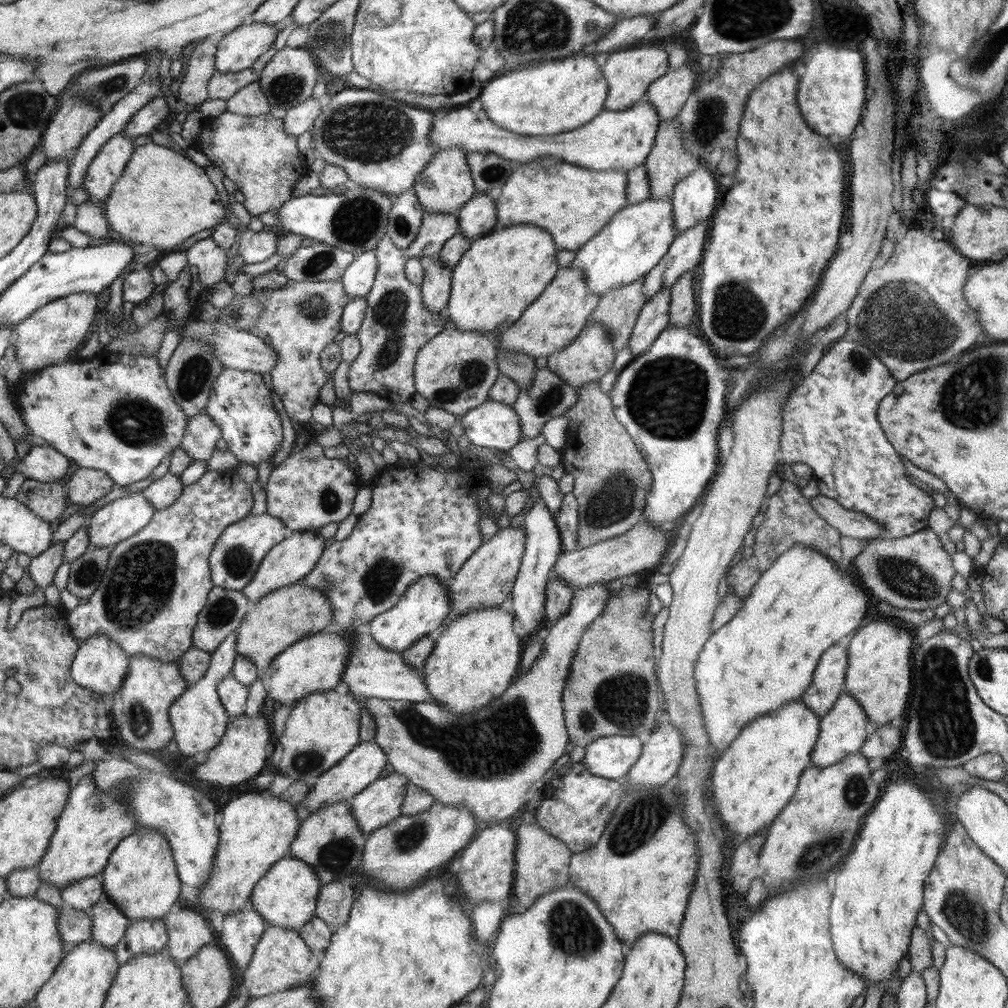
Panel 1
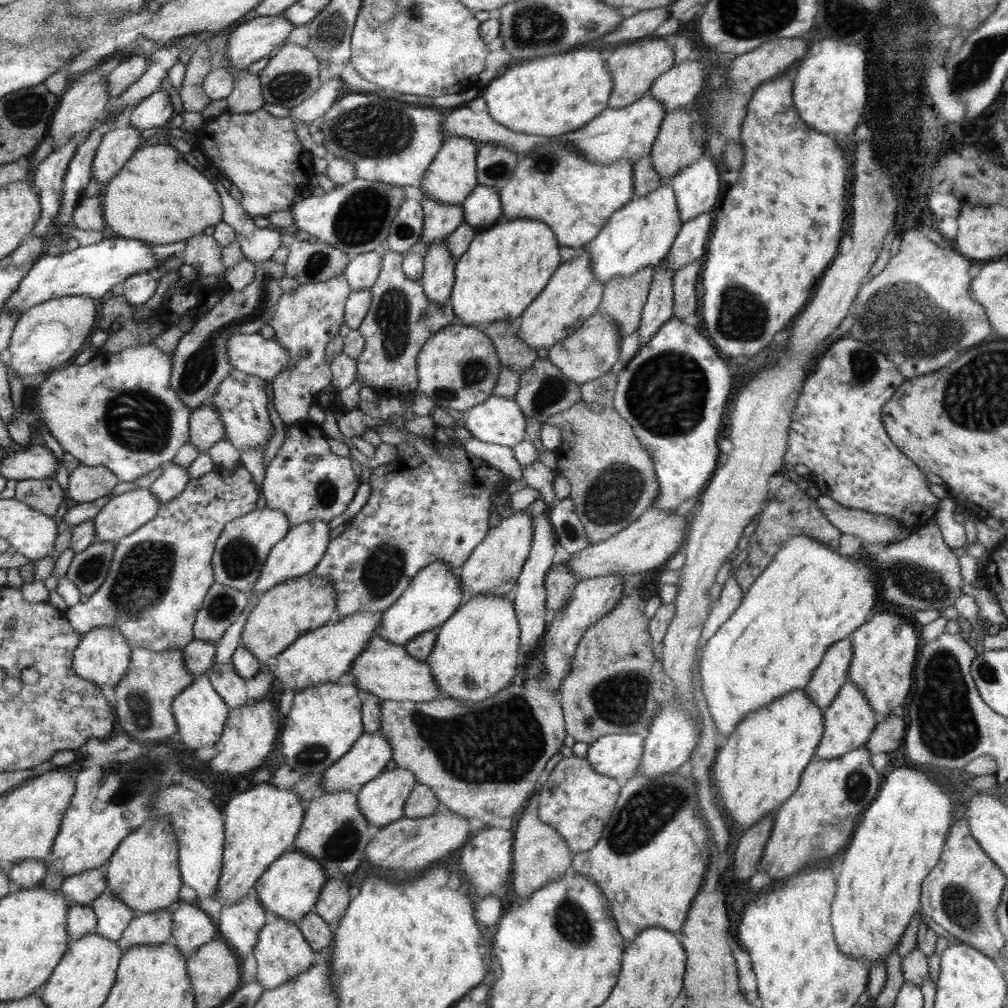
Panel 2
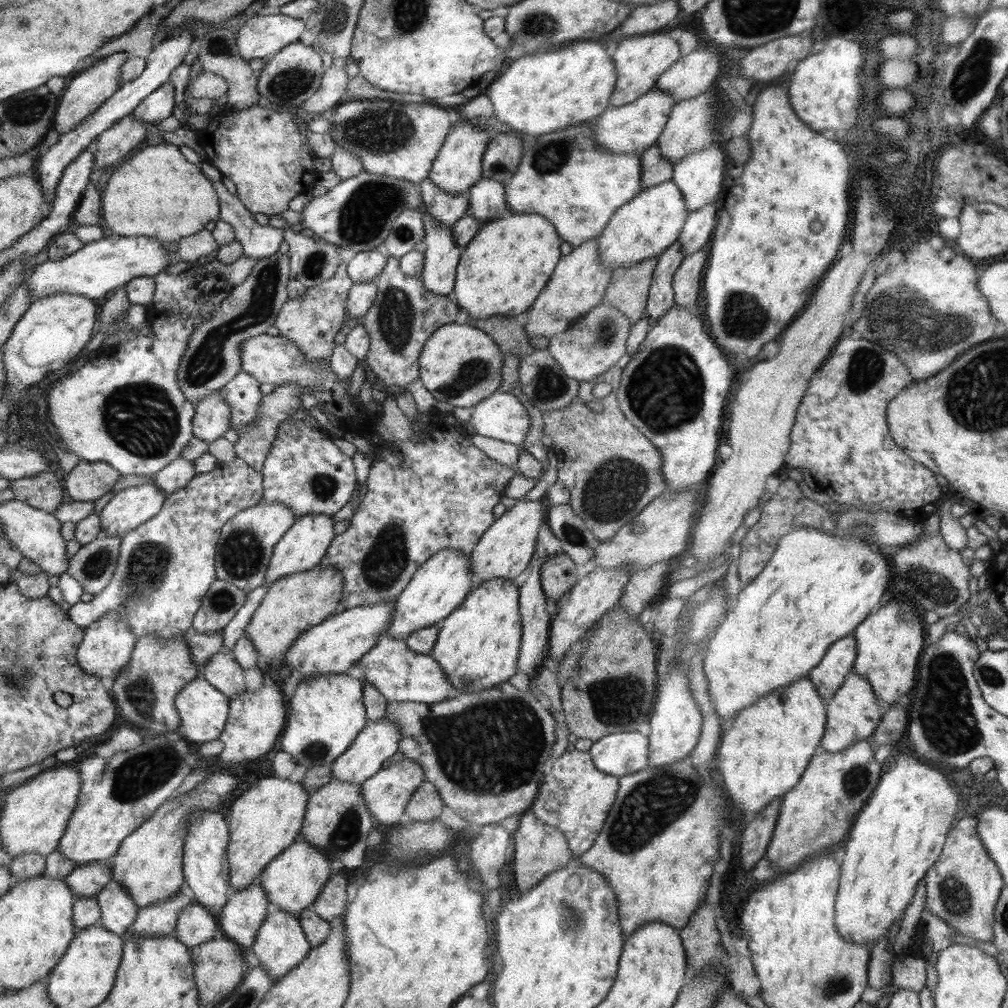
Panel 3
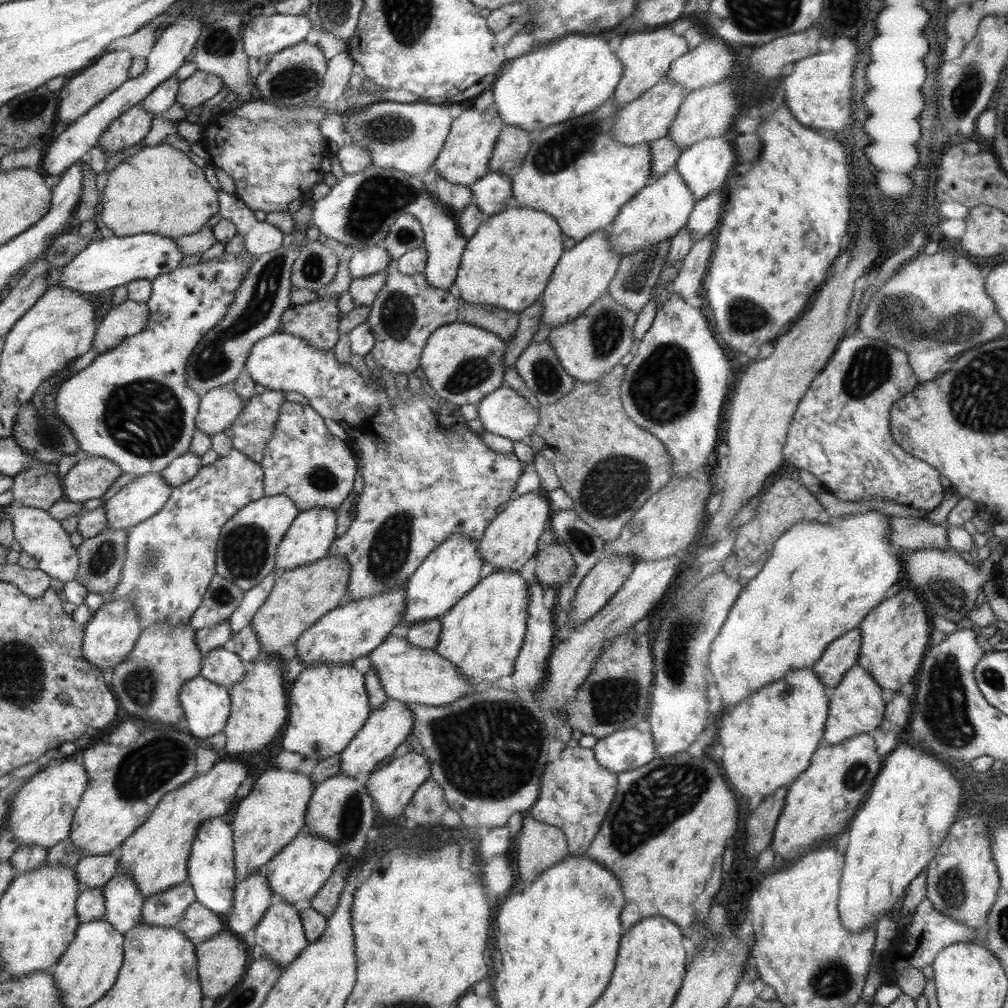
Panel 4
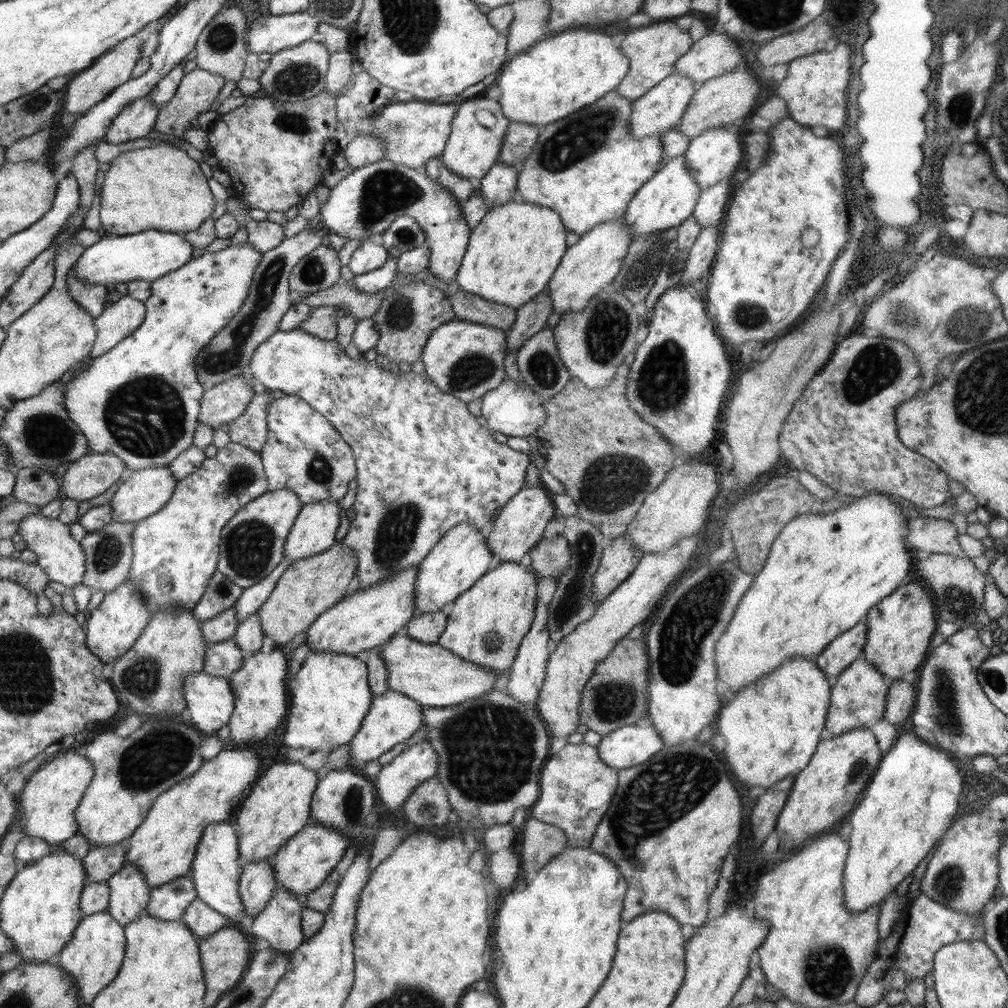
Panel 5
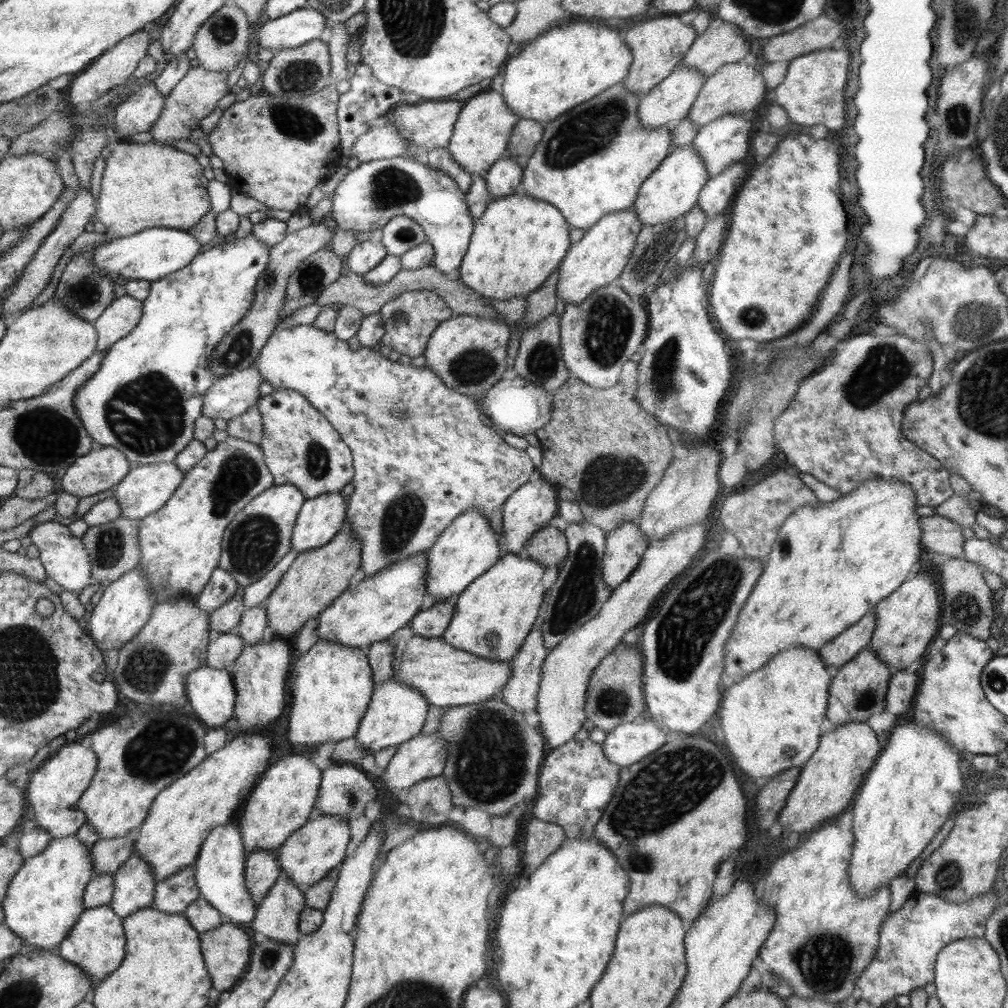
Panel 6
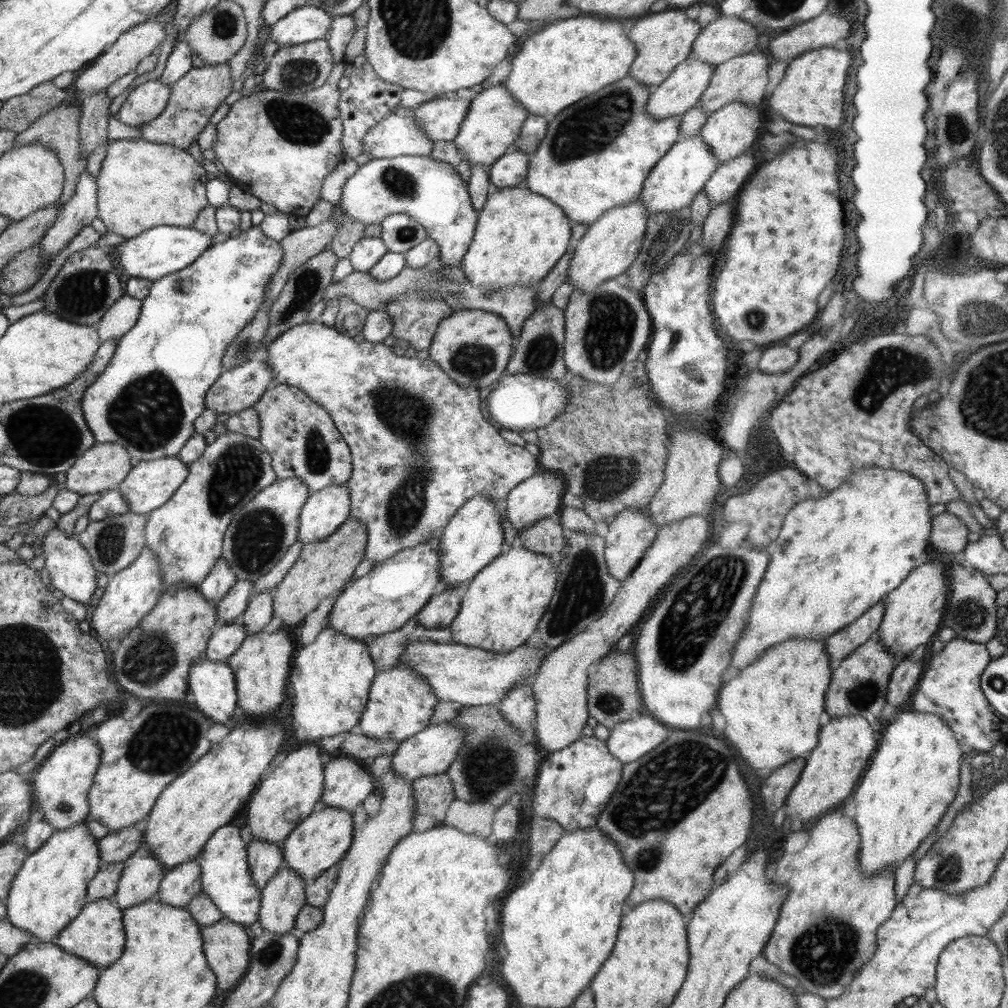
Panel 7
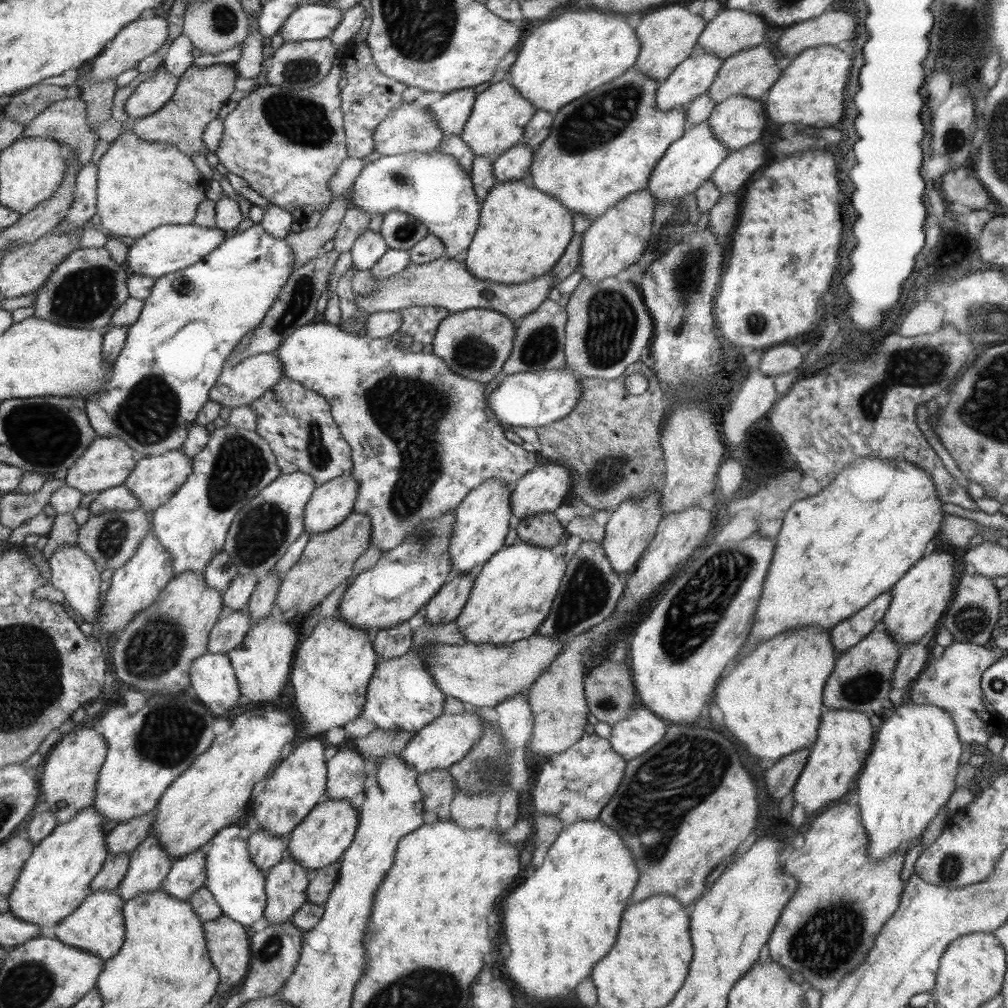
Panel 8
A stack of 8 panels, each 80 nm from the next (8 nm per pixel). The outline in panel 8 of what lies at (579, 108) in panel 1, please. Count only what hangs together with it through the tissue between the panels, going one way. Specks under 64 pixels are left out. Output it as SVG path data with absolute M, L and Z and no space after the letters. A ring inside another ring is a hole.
M568 10L548 19L526 36L508 79L536 108L555 114L564 105L622 76L634 66L639 52L639 38L624 16Z

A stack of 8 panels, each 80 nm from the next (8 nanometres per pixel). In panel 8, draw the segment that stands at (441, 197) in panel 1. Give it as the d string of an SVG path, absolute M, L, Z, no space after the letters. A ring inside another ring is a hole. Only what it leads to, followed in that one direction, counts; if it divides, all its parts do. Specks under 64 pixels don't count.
M506 78L476 95L471 115L460 138L472 149L475 156L484 154L490 160L495 160L522 139L526 123L537 110L512 86L510 79Z

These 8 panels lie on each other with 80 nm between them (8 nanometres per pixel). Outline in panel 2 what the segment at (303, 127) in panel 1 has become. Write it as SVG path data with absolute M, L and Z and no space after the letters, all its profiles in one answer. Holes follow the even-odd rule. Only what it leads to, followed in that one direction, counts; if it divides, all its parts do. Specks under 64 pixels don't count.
M331 76L330 79L320 85L319 89L308 99L301 102L298 106L291 109L291 120L294 125L304 123L307 127L310 127L316 118L321 118L321 116L332 106L332 103L340 96L340 91L342 91L342 77L340 79L336 76Z

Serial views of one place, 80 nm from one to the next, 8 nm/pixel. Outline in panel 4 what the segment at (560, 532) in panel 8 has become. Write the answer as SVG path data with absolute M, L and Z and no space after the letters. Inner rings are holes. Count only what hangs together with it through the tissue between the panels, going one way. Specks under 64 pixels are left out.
M555 541L548 547L545 547L536 559L535 578L541 583L543 588L553 588L558 590L565 582L568 582L575 573L575 560L572 553L561 542Z

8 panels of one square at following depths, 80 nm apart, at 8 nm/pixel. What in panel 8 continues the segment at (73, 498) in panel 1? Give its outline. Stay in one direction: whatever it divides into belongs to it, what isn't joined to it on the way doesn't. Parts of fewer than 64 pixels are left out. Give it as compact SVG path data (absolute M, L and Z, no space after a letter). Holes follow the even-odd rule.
M98 436L69 468L65 484L81 490L84 494L100 492L120 486L134 470L137 462L134 451L121 438L116 436Z

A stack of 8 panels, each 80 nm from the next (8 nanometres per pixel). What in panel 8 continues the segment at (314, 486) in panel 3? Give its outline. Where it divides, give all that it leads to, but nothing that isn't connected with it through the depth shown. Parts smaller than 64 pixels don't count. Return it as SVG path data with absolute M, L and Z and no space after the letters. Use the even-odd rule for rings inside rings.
M282 376L275 386L248 407L256 415L255 431L268 442L280 473L311 475L315 486L352 473L351 446L332 418L330 405L318 393Z

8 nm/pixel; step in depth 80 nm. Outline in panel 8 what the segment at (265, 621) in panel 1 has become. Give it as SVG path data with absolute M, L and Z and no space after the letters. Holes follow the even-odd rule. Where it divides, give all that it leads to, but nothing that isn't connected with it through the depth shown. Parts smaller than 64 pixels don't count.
M359 512L350 513L339 525L326 532L310 535L300 558L281 580L275 598L276 606L282 613L294 610L296 614L308 612L311 615L316 610L316 604L321 604L334 588L352 574L354 562L369 548L370 540L371 518Z

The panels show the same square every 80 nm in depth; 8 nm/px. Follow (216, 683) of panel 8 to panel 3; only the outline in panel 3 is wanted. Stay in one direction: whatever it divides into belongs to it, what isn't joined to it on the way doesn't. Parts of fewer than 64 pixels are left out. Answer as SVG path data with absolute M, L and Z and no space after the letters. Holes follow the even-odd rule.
M204 677L193 678L176 695L175 707L181 718L180 735L196 747L216 740L222 734L229 715L229 698L218 692Z

